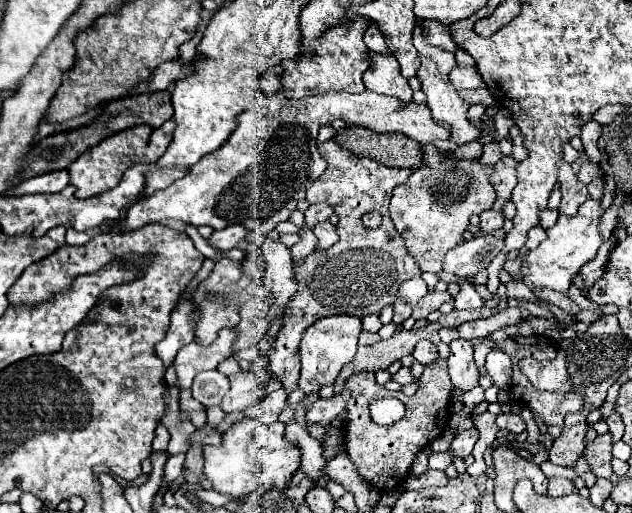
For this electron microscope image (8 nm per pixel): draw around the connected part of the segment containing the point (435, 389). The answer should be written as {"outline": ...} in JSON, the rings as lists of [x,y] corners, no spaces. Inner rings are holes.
{"outline":[[[438,357],[436,361],[426,365],[426,369],[418,381],[418,391],[412,397],[406,397],[398,391],[390,393],[384,387],[376,385],[372,371],[352,375],[346,381],[346,391],[350,393],[348,421],[344,427],[346,451],[348,451],[350,459],[354,461],[362,479],[366,479],[370,485],[374,485],[380,493],[394,491],[408,475],[410,465],[412,465],[414,457],[418,455],[418,451],[422,451],[430,441],[434,441],[438,435],[442,435],[448,425],[452,381],[448,377],[446,361]],[[382,397],[396,397],[406,405],[406,415],[404,415],[404,419],[400,419],[400,423],[384,427],[384,425],[378,425],[372,421],[368,405],[374,399],[382,399]]]}

